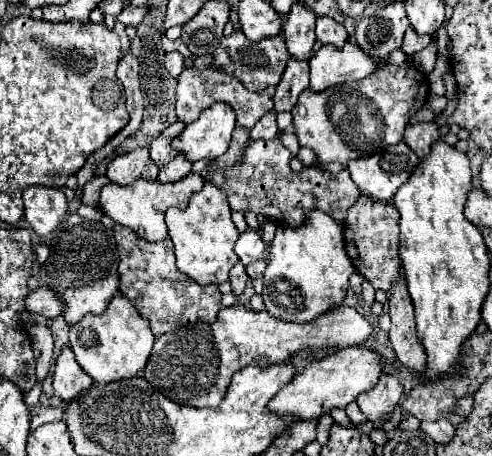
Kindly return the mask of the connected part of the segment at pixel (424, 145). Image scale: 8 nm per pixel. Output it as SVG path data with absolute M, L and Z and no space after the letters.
M422 122L422 124L408 124L404 130L404 142L412 148L412 152L416 152L418 158L424 158L430 152L432 142L436 140L444 140L448 144L456 144L458 136L454 134L446 134L440 136L438 126L434 122Z

